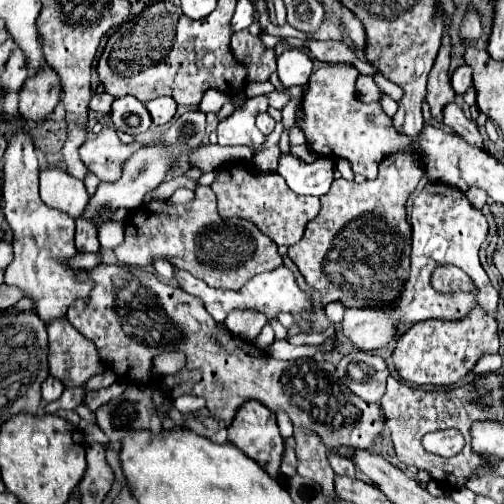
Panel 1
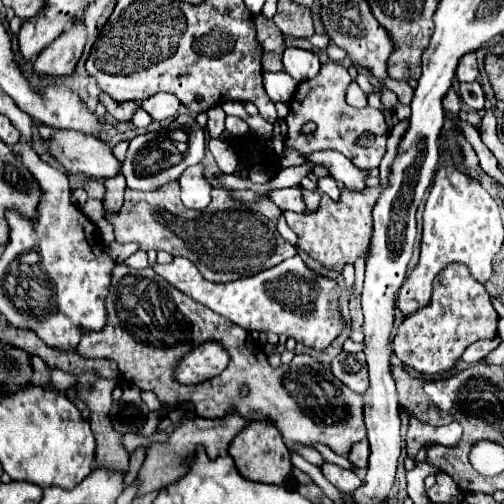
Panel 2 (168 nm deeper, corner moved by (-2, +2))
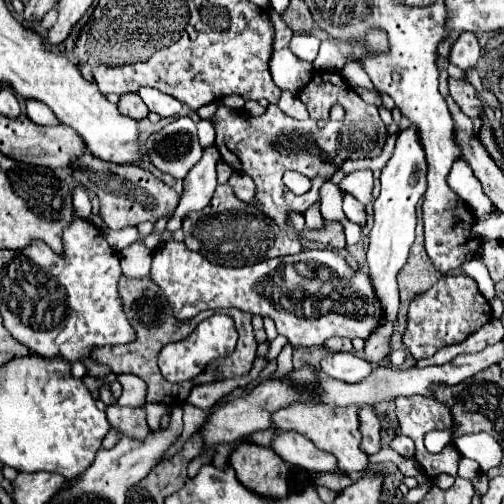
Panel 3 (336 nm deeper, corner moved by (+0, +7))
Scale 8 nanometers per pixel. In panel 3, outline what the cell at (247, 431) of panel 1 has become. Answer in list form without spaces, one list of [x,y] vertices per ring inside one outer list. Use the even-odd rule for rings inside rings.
[[[239,444],[229,462],[237,474],[237,480],[247,490],[271,500],[289,496],[287,462],[281,460],[281,456],[277,456],[271,448],[257,444]]]

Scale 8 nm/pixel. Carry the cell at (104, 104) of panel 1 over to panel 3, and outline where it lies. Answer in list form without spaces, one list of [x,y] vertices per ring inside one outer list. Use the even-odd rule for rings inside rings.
[[[123,94],[119,102],[119,110],[123,110],[125,116],[131,116],[135,120],[143,120],[149,114],[147,106],[143,104],[143,100],[137,94]]]

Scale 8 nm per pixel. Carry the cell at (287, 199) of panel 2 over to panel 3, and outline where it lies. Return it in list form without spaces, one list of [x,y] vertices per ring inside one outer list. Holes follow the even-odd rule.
[[[315,72],[313,80],[299,92],[301,102],[309,108],[309,120],[299,122],[279,110],[279,106],[271,104],[261,116],[251,116],[245,110],[219,106],[217,112],[209,118],[217,132],[217,148],[221,160],[227,162],[231,168],[249,174],[257,186],[253,206],[273,218],[279,228],[287,228],[289,212],[305,214],[305,210],[319,202],[319,190],[323,182],[327,182],[345,160],[355,158],[375,158],[381,154],[387,128],[379,116],[379,110],[365,100],[361,100],[353,88],[341,78],[337,72]],[[339,104],[345,108],[343,122],[331,122],[329,112]],[[317,120],[323,120],[325,126],[317,130]],[[279,170],[299,170],[313,180],[313,188],[303,194],[295,196],[285,184],[283,174]]]

